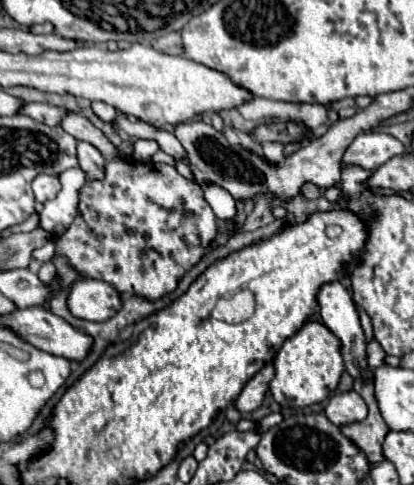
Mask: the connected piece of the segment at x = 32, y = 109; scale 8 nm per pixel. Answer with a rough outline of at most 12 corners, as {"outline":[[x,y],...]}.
{"outline":[[26,103],[22,113],[54,127],[66,109]]}

